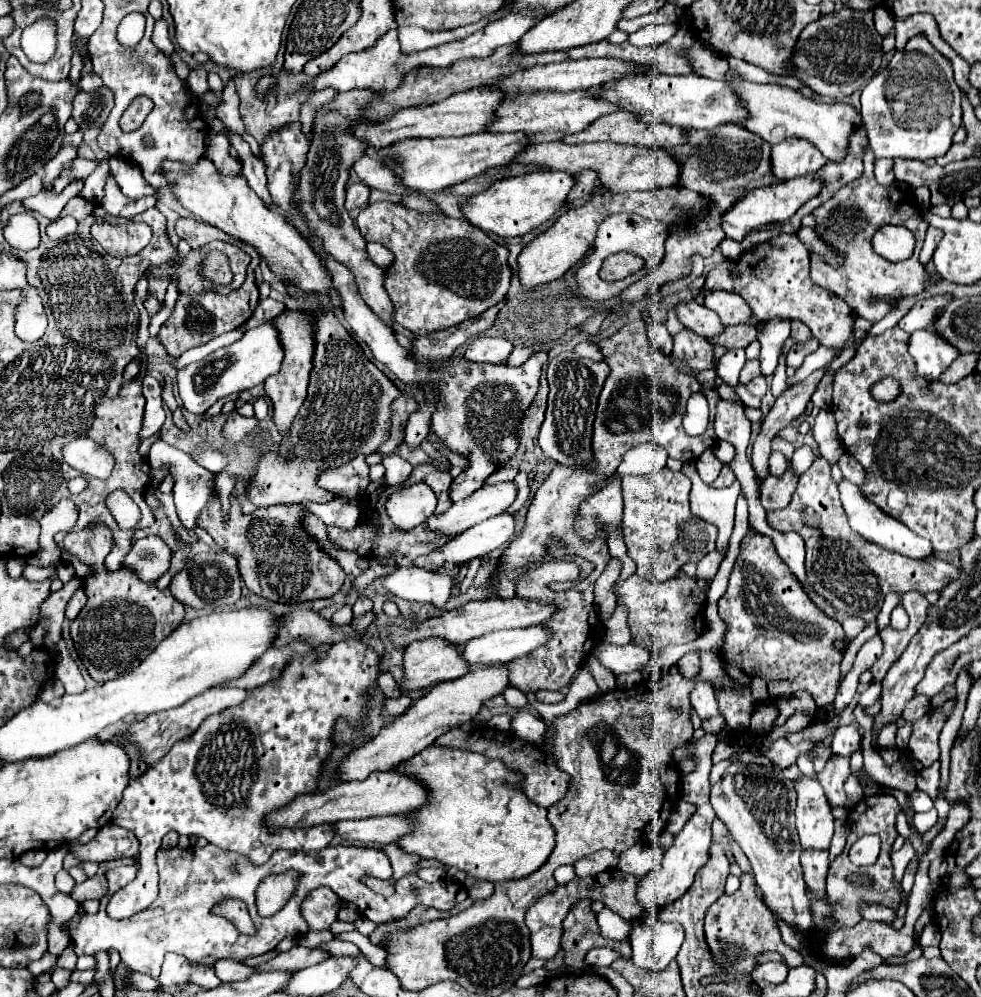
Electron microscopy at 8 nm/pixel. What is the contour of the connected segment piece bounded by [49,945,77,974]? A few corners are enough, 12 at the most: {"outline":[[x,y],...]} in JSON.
{"outline":[[69,945],[63,951],[49,973],[56,967],[76,969],[77,956]]}

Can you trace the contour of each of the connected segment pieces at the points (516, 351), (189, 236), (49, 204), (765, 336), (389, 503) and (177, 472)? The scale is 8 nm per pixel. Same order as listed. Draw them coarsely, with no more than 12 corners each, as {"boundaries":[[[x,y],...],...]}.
{"boundaries":[[[514,347],[504,365],[518,367],[530,355],[540,349],[550,351],[552,347],[520,349]],[[178,219],[176,233],[192,249],[220,239],[238,245],[256,265],[260,255],[254,247],[216,231],[208,223]],[[83,180],[59,194],[40,192],[22,200],[26,208],[54,220],[69,199],[81,193]],[[790,320],[760,323],[758,357],[762,377],[774,373],[782,345],[790,337]],[[426,483],[388,495],[384,507],[396,527],[410,531],[434,513]],[[156,439],[151,467],[168,463],[174,503],[186,529],[212,499],[214,475]]]}

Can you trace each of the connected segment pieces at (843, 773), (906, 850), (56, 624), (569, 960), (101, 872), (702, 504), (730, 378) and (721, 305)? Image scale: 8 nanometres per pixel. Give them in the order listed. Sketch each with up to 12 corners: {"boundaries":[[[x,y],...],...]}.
{"boundaries":[[[834,755],[818,773],[830,805],[848,807],[850,757]],[[907,840],[891,853],[894,880],[901,885],[905,869],[914,856]],[[74,577],[60,591],[50,593],[42,605],[46,619],[46,647],[52,651],[60,639],[66,603],[82,587]],[[590,899],[570,907],[564,919],[566,965],[584,965],[592,947],[612,947],[630,957],[630,945],[600,935]],[[132,859],[100,863],[98,875],[76,885],[70,897],[76,903],[102,899],[108,893],[106,871],[130,865]],[[695,461],[681,471],[692,482],[692,513],[718,527],[718,551],[732,535],[740,483],[712,489]],[[744,348],[719,359],[717,374],[735,387],[744,363]],[[712,291],[704,305],[724,325],[758,325],[740,295]]]}

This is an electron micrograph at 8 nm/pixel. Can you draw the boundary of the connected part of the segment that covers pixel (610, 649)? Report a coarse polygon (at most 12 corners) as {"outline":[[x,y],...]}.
{"outline":[[598,643],[594,657],[614,675],[640,671],[650,653],[634,643]]}

